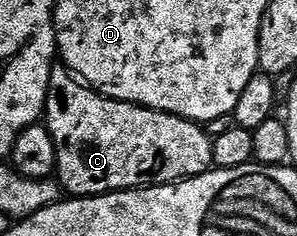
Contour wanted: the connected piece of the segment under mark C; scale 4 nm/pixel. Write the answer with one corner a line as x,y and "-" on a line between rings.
66,66
51,69
45,127
57,146
57,180
62,185
62,191
71,198
106,196
109,192
174,184
191,176
199,176
212,167
212,137
206,136
196,121
170,116
168,112
155,112
152,108
142,108
140,104
110,100
76,78

